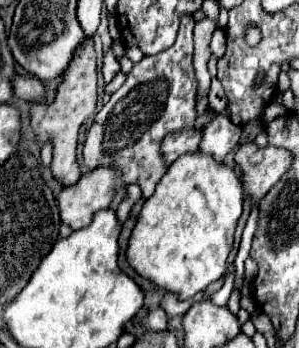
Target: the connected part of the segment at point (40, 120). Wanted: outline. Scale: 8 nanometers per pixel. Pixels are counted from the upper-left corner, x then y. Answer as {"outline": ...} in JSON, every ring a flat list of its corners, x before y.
{"outline":[[85,39,83,45,77,49,75,59,71,61,69,69,63,75,63,83,57,91,57,97,51,105,33,105,31,109,31,125,35,129,37,141,53,141,53,163,51,173,53,177,65,185,71,187,79,181,81,169,77,165,75,147,77,147,77,133,85,119,89,119,95,113,95,101,97,101,97,65,95,65,95,51,93,51,93,39]]}

